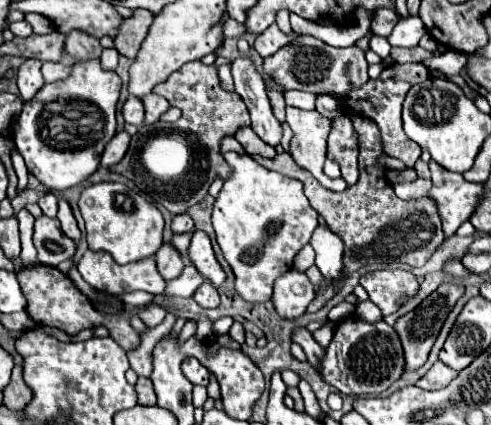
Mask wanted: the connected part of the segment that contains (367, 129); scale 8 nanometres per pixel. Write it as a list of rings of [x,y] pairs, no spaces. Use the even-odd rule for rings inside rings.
[[[358,116],[352,118],[352,126],[358,134],[358,146],[360,146],[360,180],[354,186],[348,186],[344,192],[330,192],[322,188],[318,180],[308,170],[300,168],[286,152],[274,156],[272,160],[266,160],[262,156],[254,156],[254,160],[260,162],[264,168],[270,168],[274,172],[300,180],[304,184],[304,192],[306,192],[306,198],[310,198],[312,208],[344,240],[344,246],[346,246],[344,267],[339,280],[343,280],[360,266],[376,264],[376,262],[396,260],[396,262],[404,262],[410,266],[424,266],[428,258],[434,254],[434,250],[444,242],[444,232],[442,232],[442,222],[438,220],[438,210],[434,202],[426,196],[432,184],[430,180],[424,180],[424,178],[429,179],[431,175],[428,163],[418,159],[414,169],[421,178],[416,178],[412,182],[394,184],[394,190],[392,190],[390,182],[384,178],[384,170],[380,166],[374,166],[374,158],[384,156],[382,144],[378,140],[378,128],[374,126],[374,122],[366,118],[358,118]]]

